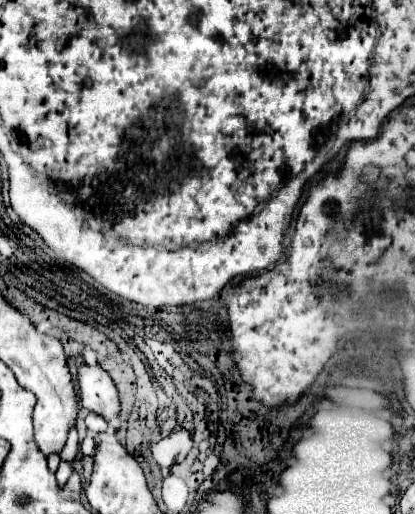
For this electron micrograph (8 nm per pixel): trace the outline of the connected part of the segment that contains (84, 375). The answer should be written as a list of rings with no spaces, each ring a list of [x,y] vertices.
[[[78,365],[78,391],[86,409],[104,415],[108,421],[118,417],[118,391],[100,365]]]

